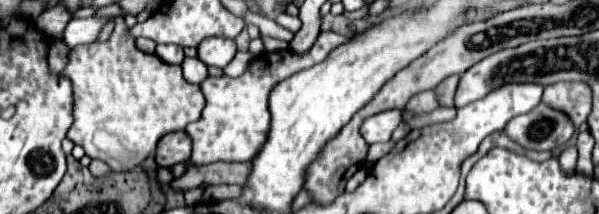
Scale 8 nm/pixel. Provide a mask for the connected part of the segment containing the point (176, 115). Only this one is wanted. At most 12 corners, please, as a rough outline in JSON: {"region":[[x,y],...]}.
{"region":[[117,17],[73,47],[67,137],[129,171],[205,105]]}

